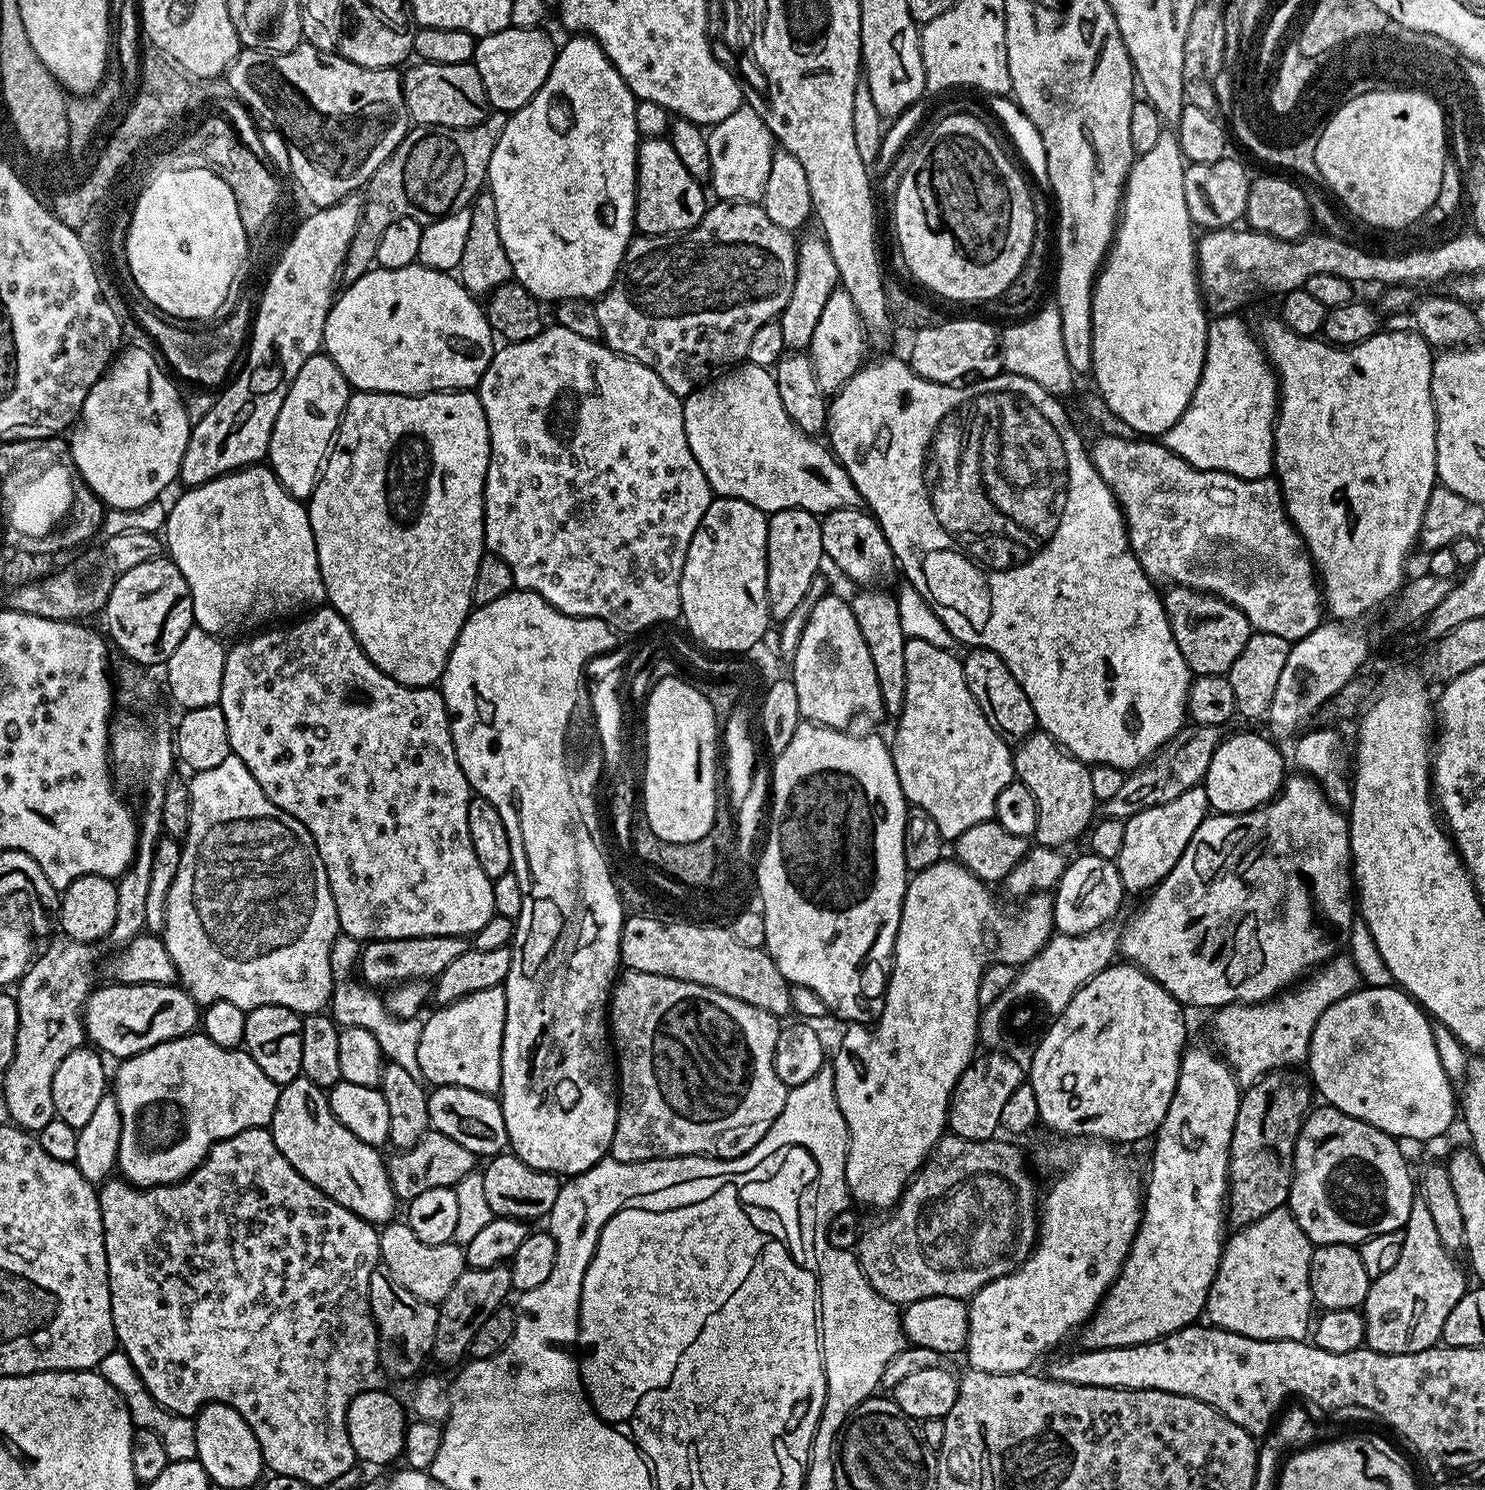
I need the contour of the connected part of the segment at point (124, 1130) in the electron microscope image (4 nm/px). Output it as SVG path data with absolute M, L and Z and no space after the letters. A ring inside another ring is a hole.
M203 1034L179 1036L173 1040L162 1042L158 1046L150 1046L150 1050L142 1050L142 1054L134 1054L128 1060L119 1061L118 1067L120 1069L116 1072L116 1080L114 1076L116 1109L120 1115L120 1141L116 1155L116 1168L123 1179L127 1180L129 1184L135 1184L137 1188L153 1188L159 1184L177 1184L178 1181L185 1180L208 1157L208 1152L218 1142L222 1142L242 1130L268 1128L272 1123L272 1115L278 1106L280 1097L281 1085L266 1078L266 1074L262 1074L258 1062L254 1062L254 1058L248 1055L247 1051L240 1048L223 1048L210 1042L210 1038Z

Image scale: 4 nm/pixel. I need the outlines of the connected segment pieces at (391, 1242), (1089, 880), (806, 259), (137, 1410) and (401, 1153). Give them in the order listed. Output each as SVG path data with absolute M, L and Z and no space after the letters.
M389 1222L379 1229L380 1258L383 1264L394 1270L394 1275L400 1279L402 1286L410 1290L427 1304L443 1305L444 1300L454 1290L454 1282L462 1278L465 1270L464 1250L455 1242L447 1244L427 1244L410 1230L406 1222Z
M1085 854L1069 863L1064 869L1060 883L1054 889L1052 902L1052 923L1057 933L1065 936L1081 936L1103 928L1126 899L1122 878L1113 861Z
M823 235L808 236L799 241L796 250L796 277L794 278L794 294L790 294L790 302L786 302L784 311L778 319L782 326L782 338L785 349L807 349L810 338L814 334L814 326L818 326L818 318L822 318L822 310L826 307L826 298L837 291L840 284L838 266L834 266L834 254L828 249Z
M113 1350L110 1354L106 1354L106 1358L102 1358L98 1371L102 1378L106 1378L106 1382L110 1382L110 1386L114 1386L114 1390L118 1390L118 1394L126 1402L132 1415L133 1425L136 1428L154 1430L154 1434L158 1434L158 1438L162 1438L162 1446L166 1446L169 1461L186 1462L196 1459L198 1438L196 1437L195 1419L191 1416L179 1416L162 1407L146 1390L138 1370L134 1370L126 1353Z
M429 1130L414 1146L396 1150L387 1157L388 1180L396 1191L397 1201L407 1202L418 1198L426 1190L435 1188L455 1188L466 1174L477 1171L478 1158L466 1146L454 1142L454 1138L446 1138L446 1134Z

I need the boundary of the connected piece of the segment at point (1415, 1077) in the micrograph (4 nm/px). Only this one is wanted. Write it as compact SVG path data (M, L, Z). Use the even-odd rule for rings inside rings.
M1396 986L1387 988L1361 987L1346 998L1334 1002L1318 1018L1310 1038L1306 1072L1325 1105L1350 1114L1386 1135L1404 1140L1436 1140L1458 1116L1458 1096L1446 1078L1434 1046L1433 1021L1427 1012Z

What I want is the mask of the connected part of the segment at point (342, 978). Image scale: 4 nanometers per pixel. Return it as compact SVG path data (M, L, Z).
M343 934L336 937L330 950L330 966L332 967L332 999L330 1015L340 1028L357 1028L370 1030L374 1038L378 1038L378 1046L384 1051L384 1059L389 1064L402 1066L410 1074L410 1078L424 1080L422 1066L418 1066L418 1038L422 1038L422 1023L419 1019L404 1020L388 1009L385 997L379 991L361 982L354 975L354 969L359 965L362 951L361 941L353 936Z

